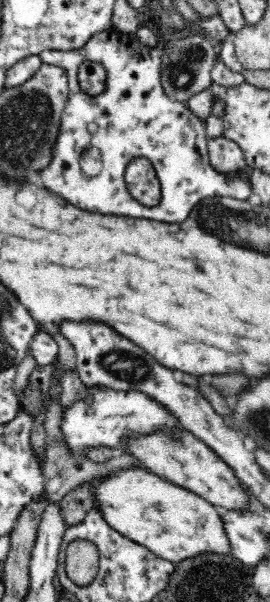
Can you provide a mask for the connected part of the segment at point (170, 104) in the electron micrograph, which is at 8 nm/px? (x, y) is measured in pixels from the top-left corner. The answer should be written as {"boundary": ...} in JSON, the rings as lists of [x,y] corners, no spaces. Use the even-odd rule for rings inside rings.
{"boundary":[[[111,27],[105,31],[102,31],[101,33],[94,34],[94,37],[92,37],[92,39],[86,43],[84,49],[80,49],[80,51],[44,51],[44,53],[39,56],[41,63],[46,63],[58,68],[62,68],[62,70],[65,72],[65,75],[67,76],[69,84],[69,95],[62,114],[61,130],[60,135],[56,140],[57,145],[54,149],[54,157],[52,157],[51,164],[45,170],[42,170],[39,173],[42,181],[44,181],[44,185],[46,185],[46,188],[50,189],[52,193],[60,196],[62,199],[65,199],[66,202],[71,203],[73,206],[76,206],[78,209],[82,209],[84,211],[104,215],[127,215],[128,217],[140,217],[166,223],[180,223],[180,221],[184,221],[184,219],[188,217],[190,211],[192,211],[194,205],[196,205],[196,203],[202,199],[230,197],[240,201],[254,200],[251,179],[249,178],[248,171],[240,171],[240,173],[234,173],[233,175],[224,175],[223,173],[216,171],[209,159],[209,152],[207,147],[209,137],[207,136],[203,120],[194,115],[194,112],[188,108],[185,103],[178,102],[176,99],[170,99],[168,95],[166,95],[166,92],[164,92],[162,86],[161,70],[161,63],[163,62],[164,55],[165,53],[163,47],[145,47],[144,45],[140,44],[140,41],[137,39],[135,34],[121,33],[118,32],[115,28]],[[84,61],[94,61],[96,63],[100,63],[106,70],[106,88],[98,95],[90,96],[86,94],[86,92],[84,92],[82,87],[79,85],[78,70],[80,69],[80,64]],[[89,146],[95,146],[98,148],[102,155],[103,167],[98,174],[86,173],[80,167],[81,158],[83,157],[83,154],[87,152],[87,148]],[[138,157],[144,157],[148,159],[150,163],[152,163],[154,169],[156,170],[158,179],[161,181],[161,192],[163,198],[157,206],[145,206],[142,205],[142,203],[139,201],[136,201],[136,199],[134,199],[132,194],[128,191],[126,182],[124,181],[124,171],[126,169],[127,163]]]}

